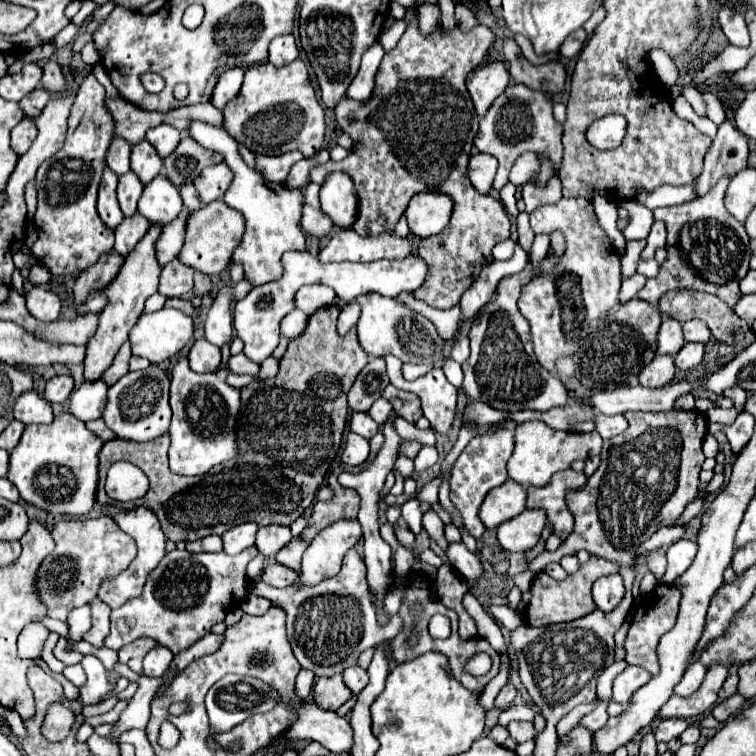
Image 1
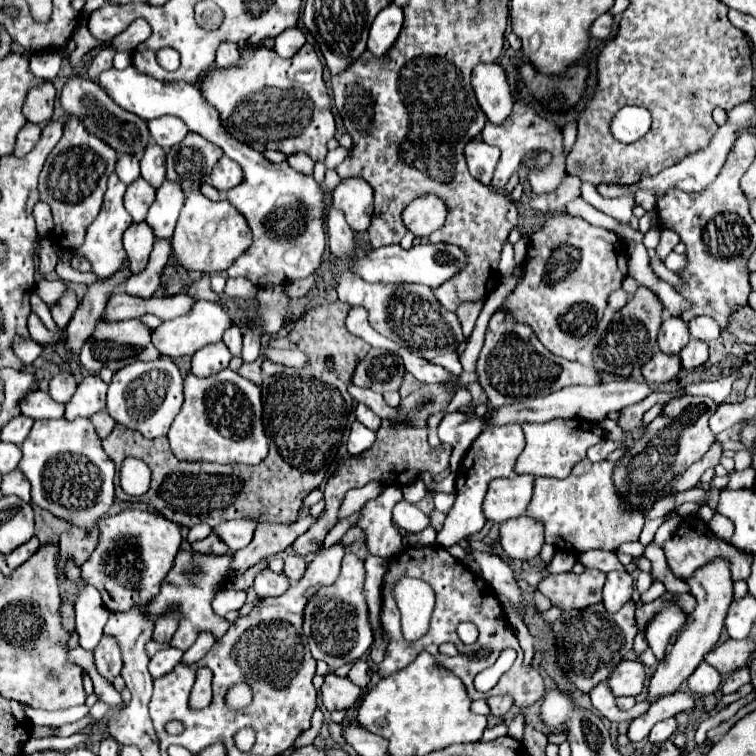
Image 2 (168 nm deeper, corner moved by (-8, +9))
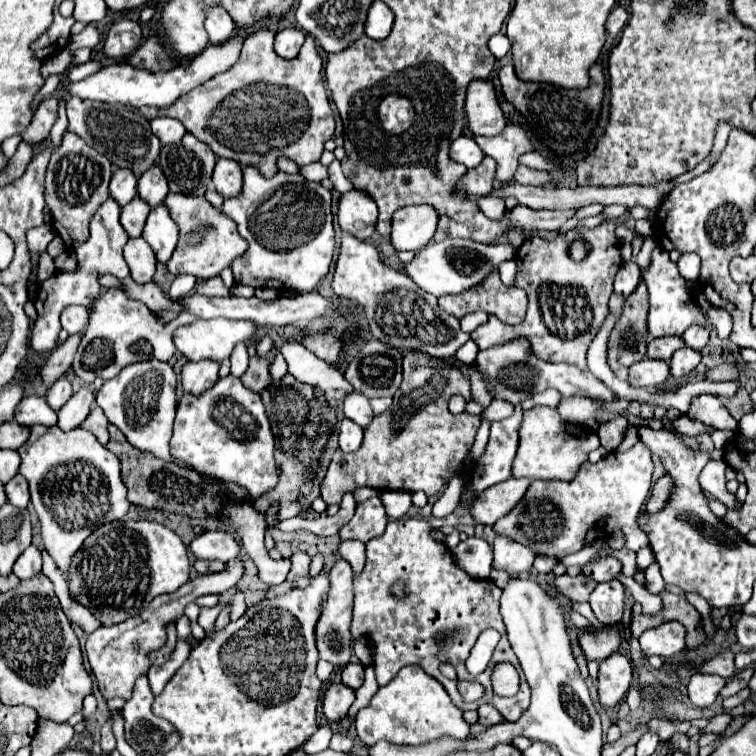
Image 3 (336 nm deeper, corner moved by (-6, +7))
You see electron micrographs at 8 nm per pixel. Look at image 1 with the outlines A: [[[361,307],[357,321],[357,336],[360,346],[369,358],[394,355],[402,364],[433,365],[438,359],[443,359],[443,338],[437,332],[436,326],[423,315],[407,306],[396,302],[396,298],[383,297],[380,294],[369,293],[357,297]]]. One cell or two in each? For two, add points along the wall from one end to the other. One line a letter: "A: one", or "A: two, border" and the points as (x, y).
A: one

